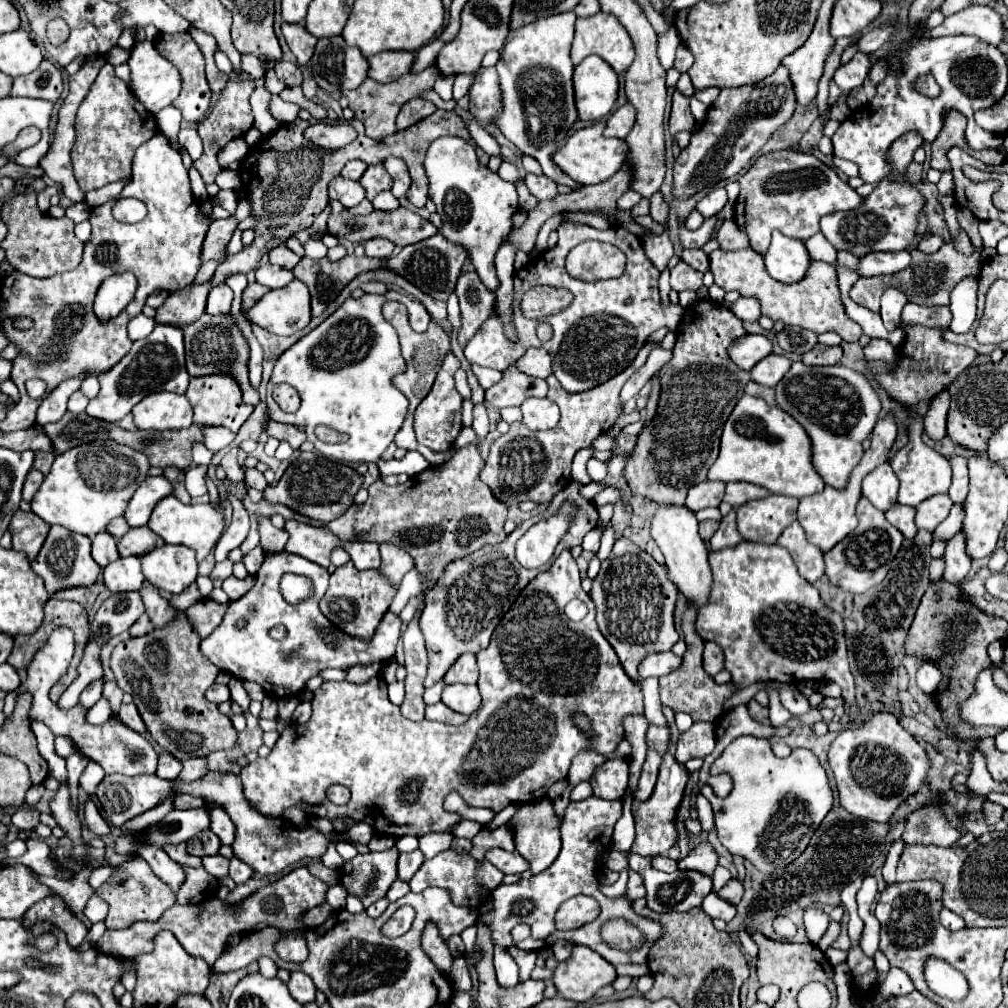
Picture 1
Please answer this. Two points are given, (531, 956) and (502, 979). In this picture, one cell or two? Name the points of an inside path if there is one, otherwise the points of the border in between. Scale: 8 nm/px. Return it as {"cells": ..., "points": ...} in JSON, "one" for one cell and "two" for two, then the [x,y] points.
{"cells":"two","points":[[507,950],[518,965],[520,971],[520,983]]}

